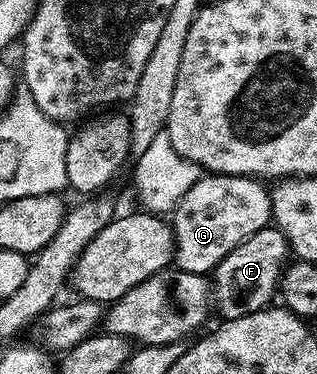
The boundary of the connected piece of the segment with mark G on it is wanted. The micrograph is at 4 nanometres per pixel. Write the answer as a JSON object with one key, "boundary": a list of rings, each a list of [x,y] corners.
{"boundary":[[[225,173],[201,175],[170,213],[176,240],[175,268],[191,273],[211,274],[238,243],[250,239],[254,231],[269,228],[272,205],[269,188],[255,177],[235,177]]]}

